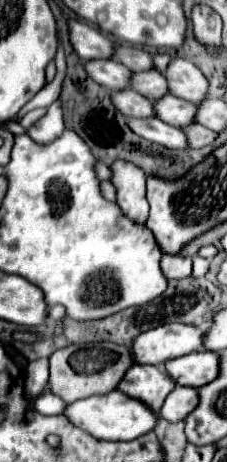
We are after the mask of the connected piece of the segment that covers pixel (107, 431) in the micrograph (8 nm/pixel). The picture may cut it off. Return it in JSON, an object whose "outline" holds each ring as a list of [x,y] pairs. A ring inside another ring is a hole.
{"outline":[[[115,389],[113,393],[107,395],[95,395],[95,397],[87,397],[81,401],[75,401],[67,407],[65,415],[71,419],[73,425],[85,429],[87,433],[95,435],[97,439],[105,439],[105,441],[133,441],[145,433],[151,433],[157,425],[157,413],[153,409],[149,409],[143,401],[129,397],[125,393],[121,393],[119,389]]]}

